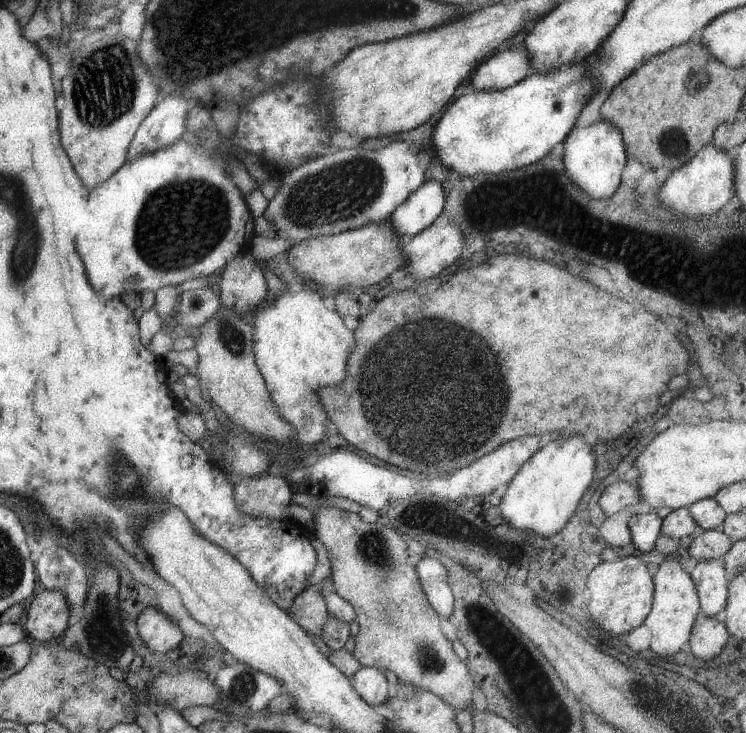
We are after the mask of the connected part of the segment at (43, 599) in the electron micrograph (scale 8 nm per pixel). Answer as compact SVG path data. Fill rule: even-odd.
M43 590L31 600L25 614L24 631L41 642L54 642L68 627L69 608L65 596L57 590Z

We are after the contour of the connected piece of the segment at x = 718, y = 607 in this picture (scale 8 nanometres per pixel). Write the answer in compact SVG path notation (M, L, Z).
M723 559L697 561L690 574L695 585L701 616L722 615L727 596L729 577L723 568Z

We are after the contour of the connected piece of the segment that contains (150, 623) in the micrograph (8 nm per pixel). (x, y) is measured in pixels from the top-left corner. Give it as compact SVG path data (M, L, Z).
M151 606L141 610L136 618L136 627L143 646L160 655L173 650L184 637L175 621Z

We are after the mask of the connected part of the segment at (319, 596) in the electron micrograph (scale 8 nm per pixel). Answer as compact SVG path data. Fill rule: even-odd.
M330 578L319 584L307 585L293 600L288 615L310 636L321 636L321 628L328 614L323 602L323 592L332 589Z

